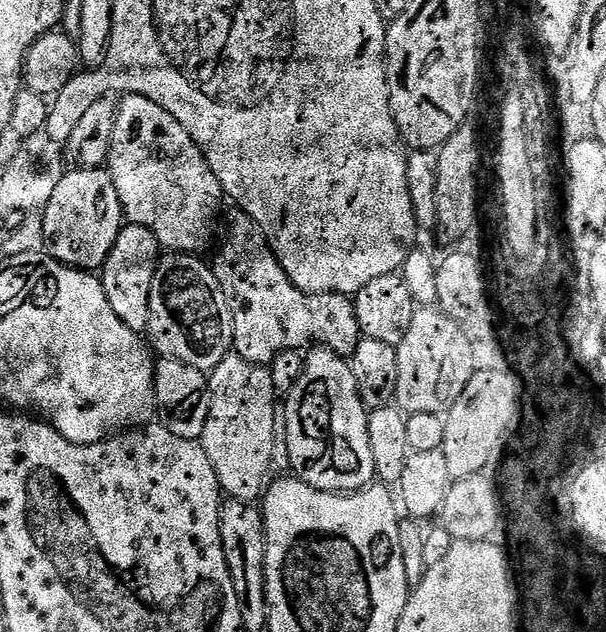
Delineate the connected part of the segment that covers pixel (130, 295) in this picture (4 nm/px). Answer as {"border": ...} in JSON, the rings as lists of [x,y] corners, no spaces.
{"border":[[[127,222],[122,232],[116,237],[116,245],[112,253],[108,253],[106,264],[100,269],[100,278],[104,285],[104,297],[108,297],[108,305],[128,329],[142,333],[148,325],[150,312],[150,294],[152,281],[158,268],[160,244],[156,236],[140,225]]]}

